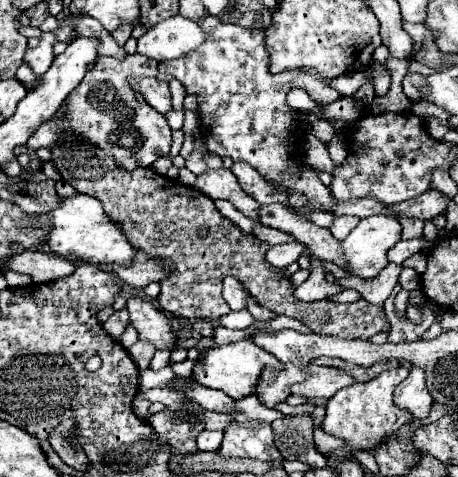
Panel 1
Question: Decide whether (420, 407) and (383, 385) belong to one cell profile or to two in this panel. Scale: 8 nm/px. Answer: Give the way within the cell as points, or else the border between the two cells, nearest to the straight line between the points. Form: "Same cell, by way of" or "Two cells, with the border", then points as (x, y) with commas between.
Two cells, with the border (410, 367), (408, 377), (395, 389), (393, 399), (396, 406), (407, 410), (413, 416), (413, 419)

